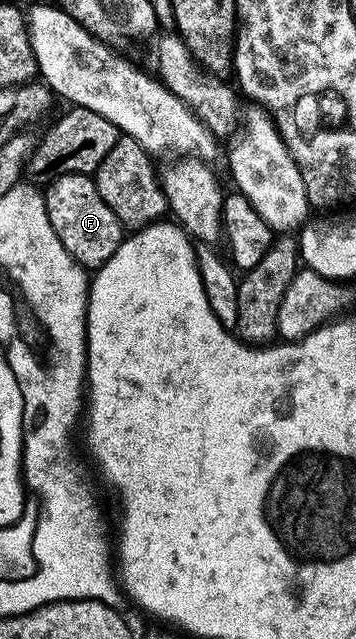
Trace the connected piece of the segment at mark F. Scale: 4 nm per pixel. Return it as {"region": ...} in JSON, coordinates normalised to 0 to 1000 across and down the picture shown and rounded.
{"region":[[[202,269],[185,275],[152,275],[135,288],[138,294],[124,296],[132,341],[143,341],[143,360],[166,366],[177,391],[188,391],[208,410],[242,423],[289,418],[301,404],[334,391],[357,363],[340,355],[334,341],[323,341],[312,322],[278,310],[270,280],[236,269]]]}

